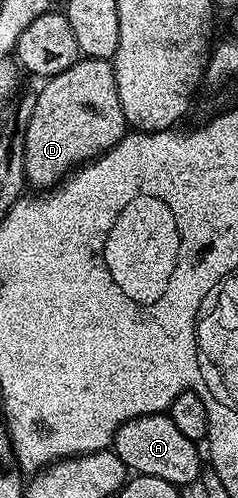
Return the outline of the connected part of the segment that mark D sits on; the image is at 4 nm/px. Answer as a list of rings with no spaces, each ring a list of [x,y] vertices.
[[[84,57],[73,63],[70,67],[66,67],[66,71],[62,71],[58,75],[47,78],[41,85],[44,86],[42,86],[41,89],[38,89],[38,92],[36,93],[34,111],[30,115],[30,123],[26,127],[26,175],[31,184],[44,185],[43,187],[55,187],[77,167],[93,161],[95,157],[100,157],[107,149],[113,149],[116,144],[124,138],[125,133],[129,132],[130,126],[126,119],[126,115],[122,111],[122,99],[118,99],[116,70],[111,60],[103,61],[102,59],[94,59],[93,57]]]

